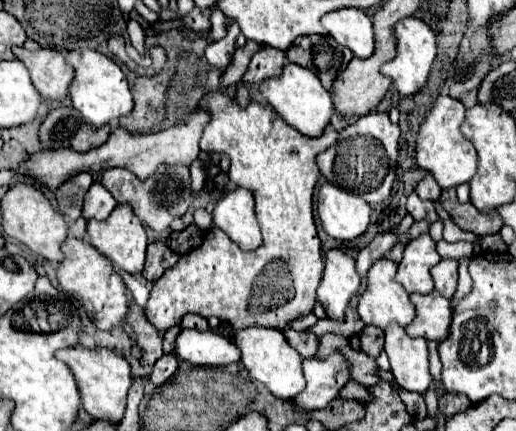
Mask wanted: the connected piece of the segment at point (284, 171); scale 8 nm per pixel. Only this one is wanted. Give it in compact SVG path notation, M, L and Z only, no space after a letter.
M207 66L203 74L199 74L199 80L203 82L205 90L209 94L209 116L211 122L205 126L203 138L201 138L201 150L227 154L231 160L229 178L243 188L249 188L255 196L255 208L259 226L263 232L263 244L253 252L243 252L235 242L231 242L225 234L219 234L217 230L209 230L203 238L203 244L195 248L193 252L179 258L179 262L169 268L157 282L153 284L149 292L149 300L145 304L145 318L161 332L165 334L171 326L177 326L181 318L191 312L199 314L203 318L217 316L221 320L227 320L233 324L235 330L249 328L249 326L265 326L265 328L287 328L289 322L309 314L315 306L315 290L321 282L323 274L323 256L321 256L321 244L317 238L315 222L313 222L313 188L319 180L319 170L315 164L315 156L321 150L327 150L335 140L337 132L329 126L325 128L323 136L319 138L307 138L293 130L289 124L283 122L283 118L267 104L249 104L247 108L241 108L231 100L225 92L217 92L219 86L219 70L213 70Z

